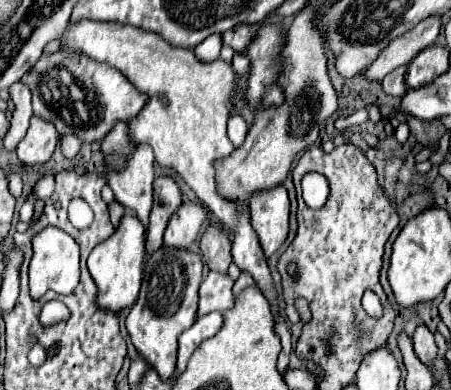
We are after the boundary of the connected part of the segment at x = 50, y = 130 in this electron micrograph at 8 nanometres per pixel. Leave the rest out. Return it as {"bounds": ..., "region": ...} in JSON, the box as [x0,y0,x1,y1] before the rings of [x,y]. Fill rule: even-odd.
{"bounds":[17,117,59,165],"region":[[[33,117],[27,135],[17,145],[17,155],[25,165],[41,165],[51,159],[59,143],[59,133],[51,121]]]}

